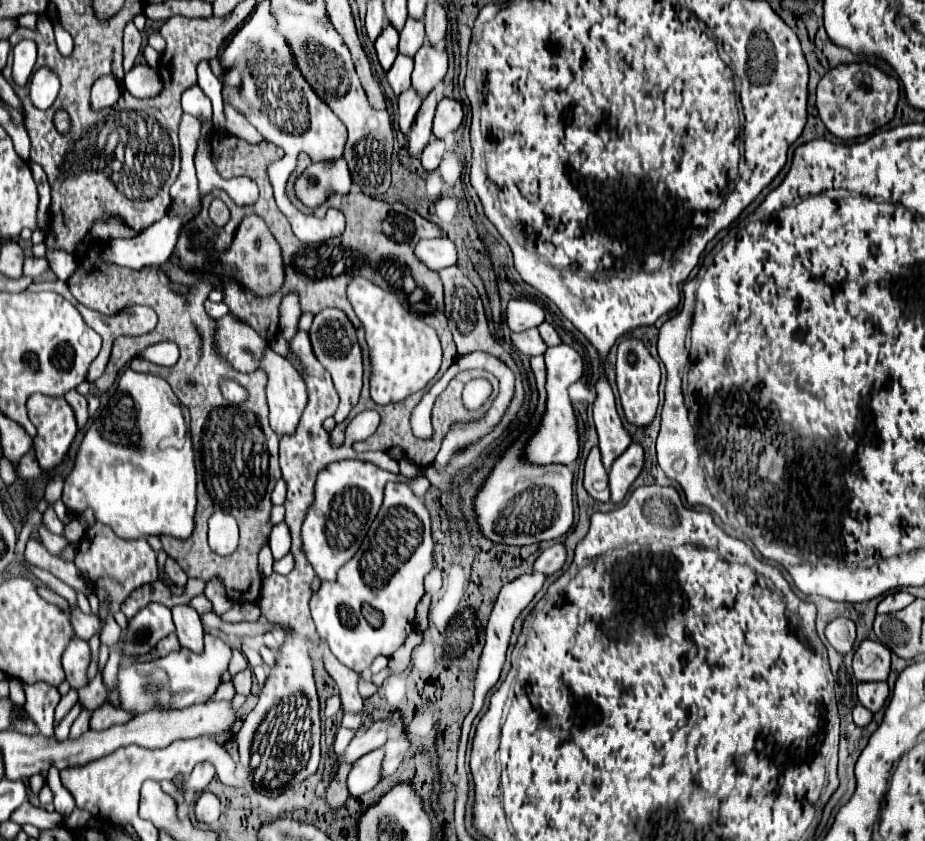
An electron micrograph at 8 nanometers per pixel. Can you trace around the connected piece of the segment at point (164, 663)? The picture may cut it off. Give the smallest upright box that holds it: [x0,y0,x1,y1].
[118,635,232,713]

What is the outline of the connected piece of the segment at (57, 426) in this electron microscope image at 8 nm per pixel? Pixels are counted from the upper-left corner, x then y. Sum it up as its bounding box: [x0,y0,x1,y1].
[28,395,78,471]

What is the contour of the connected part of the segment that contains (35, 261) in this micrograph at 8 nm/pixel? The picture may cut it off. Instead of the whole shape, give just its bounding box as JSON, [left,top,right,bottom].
[23,256,49,276]

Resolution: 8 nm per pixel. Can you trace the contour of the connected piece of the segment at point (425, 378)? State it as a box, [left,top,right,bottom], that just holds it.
[348,275,442,405]

